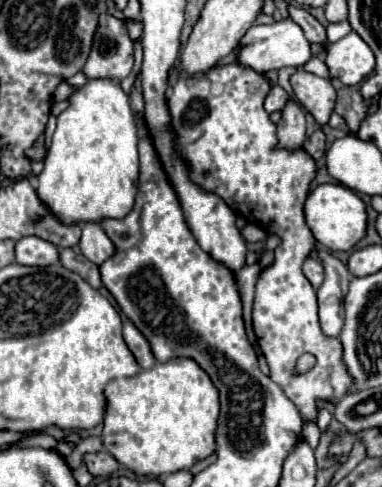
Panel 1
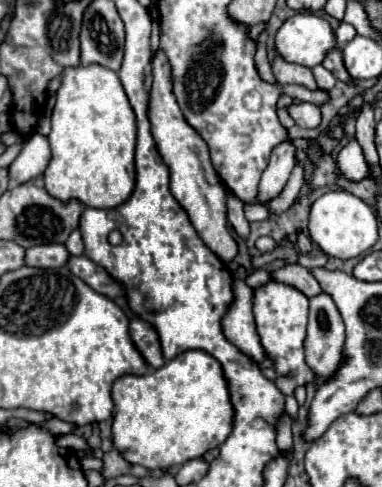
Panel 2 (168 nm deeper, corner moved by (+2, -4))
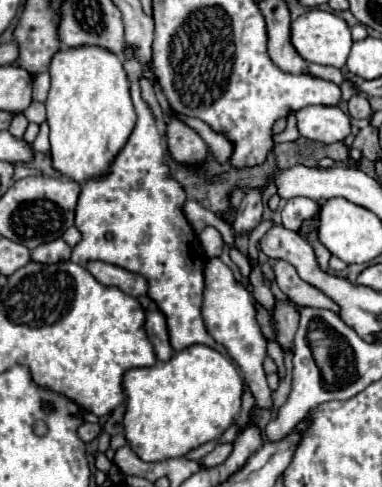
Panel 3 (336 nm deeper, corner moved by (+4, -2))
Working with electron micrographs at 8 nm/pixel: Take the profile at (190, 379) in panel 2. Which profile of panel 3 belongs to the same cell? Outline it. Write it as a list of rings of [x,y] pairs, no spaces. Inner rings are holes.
[[[194,344],[176,352],[168,362],[128,370],[122,378],[122,388],[126,394],[126,442],[140,460],[162,462],[180,458],[186,452],[220,438],[240,412],[244,384],[230,358],[214,348]]]

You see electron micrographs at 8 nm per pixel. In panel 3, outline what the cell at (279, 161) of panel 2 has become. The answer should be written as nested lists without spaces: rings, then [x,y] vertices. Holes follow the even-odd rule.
[[[252,188],[242,198],[242,204],[236,210],[236,220],[232,222],[232,232],[234,234],[242,234],[250,228],[256,228],[262,222],[262,214],[264,214],[262,192],[264,192],[264,188]]]

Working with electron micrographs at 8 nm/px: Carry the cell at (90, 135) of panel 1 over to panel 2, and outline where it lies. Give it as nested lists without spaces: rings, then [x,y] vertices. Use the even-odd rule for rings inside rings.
[[[100,64],[70,66],[60,74],[52,132],[48,136],[52,158],[44,170],[44,188],[58,200],[80,200],[92,208],[120,206],[132,194],[136,114],[114,70]]]

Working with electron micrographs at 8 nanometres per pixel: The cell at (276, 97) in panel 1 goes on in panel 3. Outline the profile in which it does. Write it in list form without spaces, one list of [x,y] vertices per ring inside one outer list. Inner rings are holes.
[[[306,106],[296,118],[300,134],[316,142],[340,142],[350,134],[350,118],[338,106]]]

